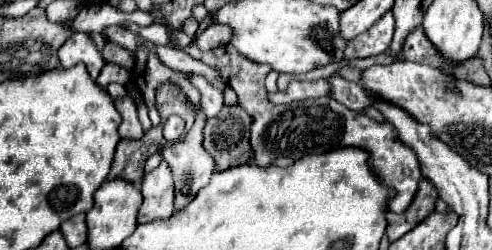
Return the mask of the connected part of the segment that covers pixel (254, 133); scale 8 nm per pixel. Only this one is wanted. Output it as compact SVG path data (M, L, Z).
M192 44L192 58L202 60L208 66L214 66L220 70L220 76L226 86L230 86L238 94L240 106L250 114L252 126L250 126L250 142L254 150L254 158L250 164L268 166L278 156L288 156L292 160L302 158L306 154L322 154L332 148L342 146L358 146L370 152L372 156L372 168L378 174L378 178L396 190L394 200L390 200L388 210L396 214L404 214L408 206L412 204L418 182L422 180L422 170L416 154L400 142L394 126L390 122L376 122L362 112L348 110L344 104L336 102L334 98L312 98L302 100L290 106L276 106L268 100L268 92L265 88L265 79L272 70L266 64L250 62L246 56L242 56L232 44L218 46L214 50L202 52Z

